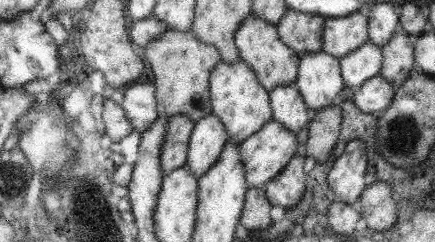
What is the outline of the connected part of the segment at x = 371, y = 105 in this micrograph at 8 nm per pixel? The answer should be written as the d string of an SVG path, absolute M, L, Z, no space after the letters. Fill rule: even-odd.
M375 75L359 86L353 95L353 105L363 113L377 116L391 103L394 90L383 77Z

